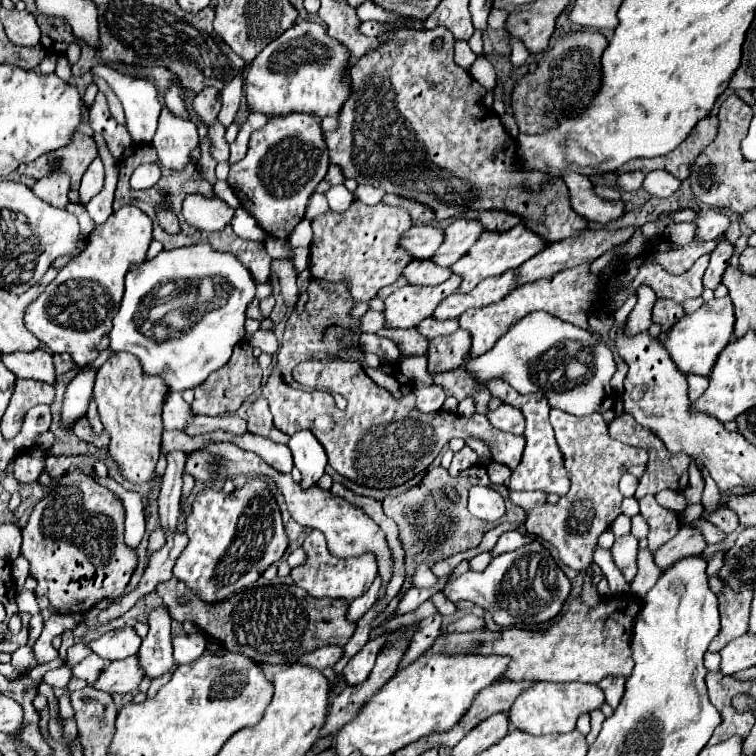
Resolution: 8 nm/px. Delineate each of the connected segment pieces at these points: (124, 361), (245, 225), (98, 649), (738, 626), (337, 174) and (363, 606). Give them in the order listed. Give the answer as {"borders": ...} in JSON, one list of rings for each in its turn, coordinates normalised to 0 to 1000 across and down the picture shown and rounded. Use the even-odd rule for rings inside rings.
{"borders":[[[[153,467],[127,491],[124,528],[138,567],[148,583],[143,589],[148,610],[156,612],[161,628],[175,639],[206,639],[204,618],[212,602],[214,578],[214,536],[222,509],[212,496],[188,491],[185,478],[169,467]]],[[[315,274],[310,280],[307,303],[323,316],[349,316],[352,313],[352,308],[341,300],[341,295],[333,290],[333,284],[328,284],[328,279],[323,279],[320,274]]],[[[161,829],[161,832],[148,832],[138,837],[127,848],[119,848],[116,856],[138,872],[153,874],[153,872],[167,872],[172,866],[180,866],[185,858],[185,851],[188,845],[175,829]]],[[[939,763],[939,776],[947,784],[951,798],[952,824],[950,840],[942,845],[937,861],[950,864],[968,845],[979,843],[989,832],[989,798],[995,795],[995,776],[971,784],[960,771],[952,771],[950,763]]],[[[437,218],[431,234],[423,239],[423,245],[418,247],[418,253],[421,253],[421,255],[431,255],[437,247],[442,247],[442,245],[452,245],[452,242],[455,242],[455,231],[452,231],[450,221]]],[[[497,763],[497,769],[492,771],[492,776],[479,790],[474,790],[471,795],[463,798],[463,803],[460,803],[460,819],[463,819],[463,824],[474,824],[481,816],[481,811],[497,798],[500,779],[503,779],[503,763]]]]}

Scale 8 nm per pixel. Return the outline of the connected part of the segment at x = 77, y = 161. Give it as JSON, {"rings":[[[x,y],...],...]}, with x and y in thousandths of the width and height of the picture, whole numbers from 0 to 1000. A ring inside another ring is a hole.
{"rings":[[[101,173],[95,179],[95,187],[87,194],[66,200],[63,205],[56,205],[53,210],[48,210],[42,216],[26,218],[24,229],[37,231],[42,237],[53,237],[53,231],[58,231],[58,226],[85,221],[85,226],[90,226],[95,234],[95,250],[103,250],[108,231],[114,229],[116,218],[124,210],[127,210],[127,192],[124,192],[122,181],[108,173]]]}

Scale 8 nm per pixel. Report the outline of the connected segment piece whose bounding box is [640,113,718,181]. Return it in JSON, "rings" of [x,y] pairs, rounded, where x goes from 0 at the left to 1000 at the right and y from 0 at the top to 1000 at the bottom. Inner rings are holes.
{"rings":[[[939,149],[934,157],[929,157],[923,163],[921,173],[915,173],[915,179],[899,194],[894,194],[894,200],[878,205],[878,208],[865,208],[865,210],[860,210],[860,224],[857,224],[857,216],[847,218],[847,224],[852,229],[860,229],[865,224],[878,224],[878,226],[889,229],[894,237],[905,239],[913,231],[915,216],[944,187],[947,176],[950,176],[950,155],[947,155],[947,149]]]}

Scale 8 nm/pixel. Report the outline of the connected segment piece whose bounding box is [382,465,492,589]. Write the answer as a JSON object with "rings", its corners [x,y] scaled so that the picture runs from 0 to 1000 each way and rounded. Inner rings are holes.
{"rings":[[[627,615],[616,623],[611,623],[606,631],[595,631],[593,623],[587,618],[571,618],[566,620],[561,636],[550,644],[545,644],[542,649],[532,652],[529,657],[511,657],[505,671],[508,671],[508,679],[511,684],[521,687],[526,700],[529,700],[529,718],[537,729],[537,771],[534,771],[534,779],[542,779],[542,761],[548,758],[548,753],[553,750],[553,745],[577,745],[579,739],[587,739],[587,737],[595,737],[595,734],[603,734],[603,731],[614,731],[624,724],[630,724],[635,716],[638,716],[638,708],[643,705],[643,700],[648,700],[651,694],[648,692],[640,692],[630,684],[622,681],[622,676],[616,673],[616,663],[619,663],[619,647],[627,644],[627,642],[640,642],[640,644],[651,644],[646,628],[643,628],[643,620],[638,615]],[[590,642],[598,642],[603,644],[603,649],[608,652],[608,663],[606,665],[595,665],[593,660],[587,660],[582,655],[582,649],[590,644]],[[545,665],[553,665],[558,671],[558,687],[556,687],[556,702],[545,702],[542,694],[534,694],[534,681],[532,681],[532,673],[534,668],[545,668]]]}

